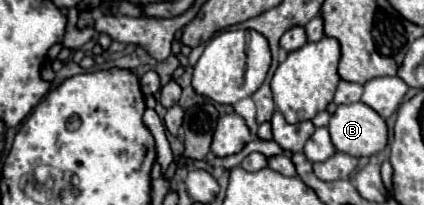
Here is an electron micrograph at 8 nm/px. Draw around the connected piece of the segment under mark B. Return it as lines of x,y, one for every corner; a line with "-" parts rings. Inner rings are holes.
363,102
339,106
331,116
329,132
333,146
355,158
373,156
387,146
385,120

